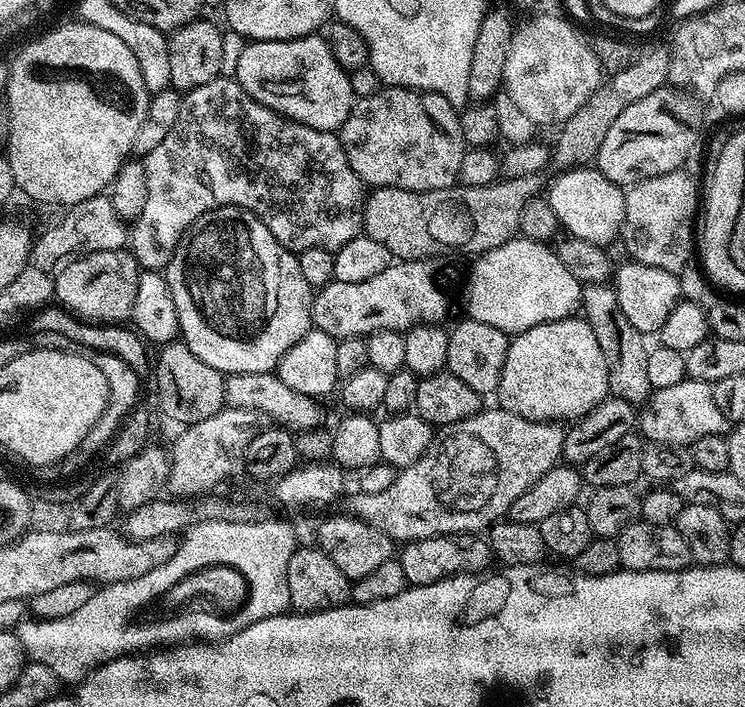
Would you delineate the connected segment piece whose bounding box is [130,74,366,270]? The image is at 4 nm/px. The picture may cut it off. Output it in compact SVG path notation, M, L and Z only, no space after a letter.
M223 74L217 76L215 80L206 82L206 86L198 86L194 90L183 93L180 113L174 122L174 130L170 130L170 134L166 134L166 138L162 138L160 145L154 146L152 153L144 160L144 169L146 170L146 206L142 206L142 214L130 228L130 251L137 265L144 270L167 269L178 242L191 229L192 224L198 218L202 218L202 214L206 214L215 208L225 208L228 204L254 213L264 223L266 230L270 230L270 234L274 234L274 238L281 246L287 248L289 252L297 254L302 250L310 250L311 248L326 250L334 254L342 246L346 246L346 242L350 242L350 238L361 235L364 230L366 188L354 174L354 170L344 153L344 148L340 144L339 135L336 132L314 130L310 126L296 124L293 120L287 120L285 116L279 116L274 110L262 106L257 100L245 94L236 79Z

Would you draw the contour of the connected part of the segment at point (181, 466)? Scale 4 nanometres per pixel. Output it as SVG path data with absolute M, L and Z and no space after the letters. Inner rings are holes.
M225 407L218 414L211 418L206 418L203 422L185 427L183 432L170 447L170 474L166 483L166 488L173 497L184 498L187 492L203 493L203 488L208 488L211 484L216 484L219 480L224 480L227 476L232 476L236 472L236 467L241 467L244 459L244 450L251 440L251 433L257 431L257 413L248 411L245 408Z

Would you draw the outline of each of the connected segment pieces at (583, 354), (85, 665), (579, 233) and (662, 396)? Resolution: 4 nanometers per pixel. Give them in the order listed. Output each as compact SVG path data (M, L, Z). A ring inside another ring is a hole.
M569 318L534 326L519 333L509 343L498 389L499 407L505 408L508 412L518 414L527 420L576 422L593 407L602 403L608 395L606 358L602 358L602 346L598 346L598 338L594 338L594 330L590 330L587 320Z
M284 520L206 521L185 531L174 555L162 562L162 566L150 570L150 574L142 574L142 578L134 578L130 582L97 587L90 602L74 610L74 614L66 614L66 618L25 619L18 628L20 647L35 663L50 666L50 670L54 670L62 682L79 682L97 664L114 660L117 656L140 654L145 650L176 646L181 642L225 640L254 622L262 622L262 618L282 616L291 609L290 586L286 586L286 562L296 547L296 532ZM213 562L236 564L236 568L240 568L240 572L252 580L252 604L248 604L248 608L244 608L236 620L194 616L180 617L173 624L163 624L160 618L153 619L152 624L132 624L132 611L135 608L142 607L147 600L159 601L163 590L173 581L186 578L186 574L196 569L197 565Z
M585 166L556 174L547 185L546 201L569 237L607 246L621 235L624 227L624 193L621 185L610 182L595 166Z
M689 378L677 382L675 386L655 389L638 412L639 435L653 444L683 448L707 436L724 436L729 428L728 419L714 402L712 384Z

